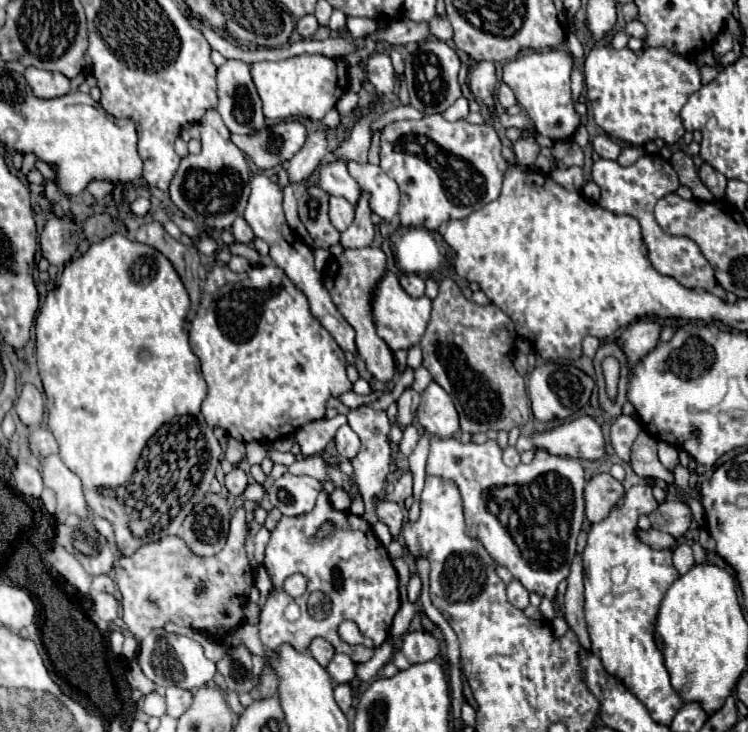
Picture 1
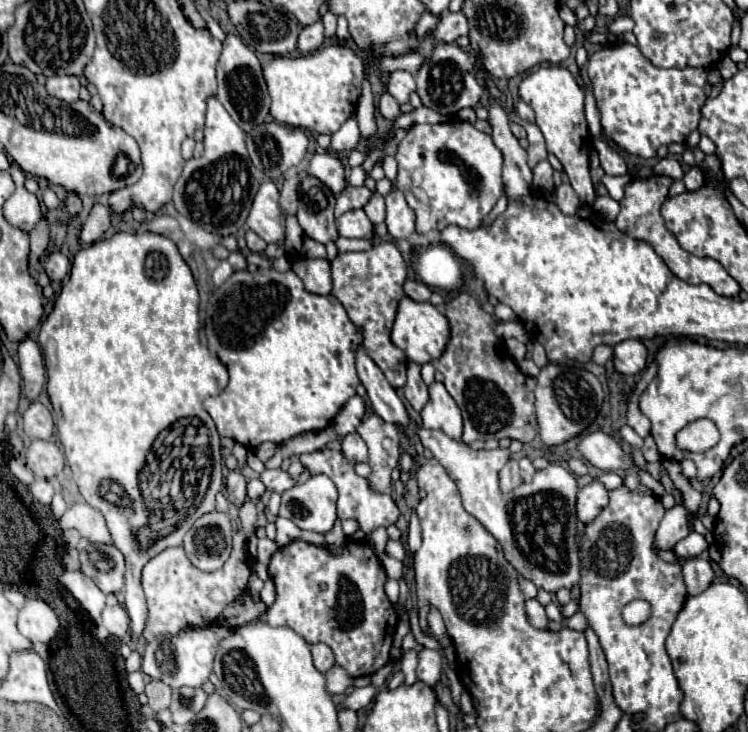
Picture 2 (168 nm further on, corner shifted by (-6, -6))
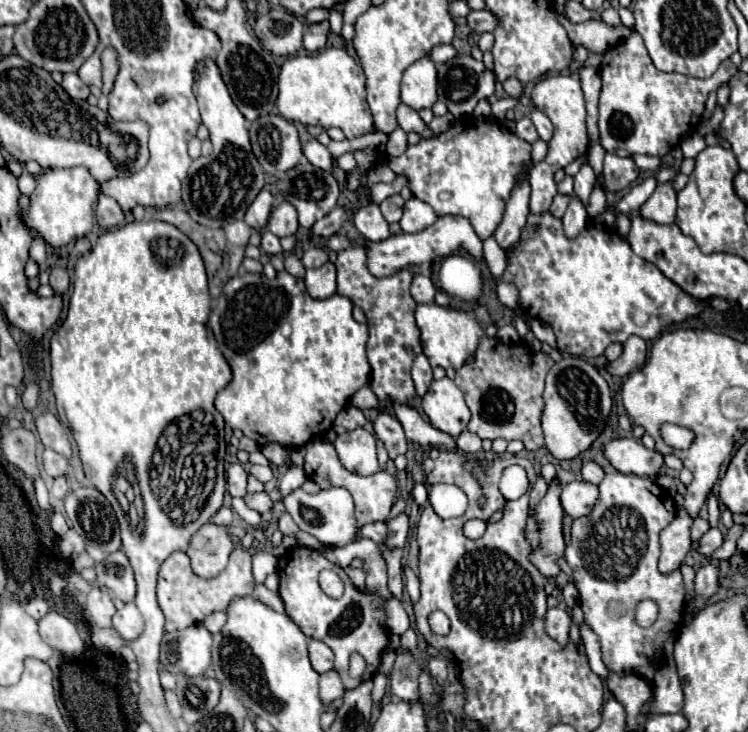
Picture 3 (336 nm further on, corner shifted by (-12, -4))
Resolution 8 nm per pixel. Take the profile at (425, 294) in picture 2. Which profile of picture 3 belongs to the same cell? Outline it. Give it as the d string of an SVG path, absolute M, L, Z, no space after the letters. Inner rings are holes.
M414 275L410 293L414 297L416 303L434 303L434 295L436 295L436 287L432 283L430 277L424 275Z

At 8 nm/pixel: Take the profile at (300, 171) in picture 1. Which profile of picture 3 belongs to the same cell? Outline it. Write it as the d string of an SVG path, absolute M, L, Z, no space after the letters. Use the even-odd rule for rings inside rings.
M282 201L270 215L268 221L268 229L276 235L276 237L286 237L298 231L298 211L292 203Z

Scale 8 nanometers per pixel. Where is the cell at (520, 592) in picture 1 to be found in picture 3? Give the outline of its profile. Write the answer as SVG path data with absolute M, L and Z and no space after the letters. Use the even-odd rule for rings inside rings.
M552 607L546 611L546 617L544 617L544 629L546 633L560 641L560 645L566 645L568 643L568 629L570 629L570 623L572 619L568 617L566 611L562 611L560 607Z

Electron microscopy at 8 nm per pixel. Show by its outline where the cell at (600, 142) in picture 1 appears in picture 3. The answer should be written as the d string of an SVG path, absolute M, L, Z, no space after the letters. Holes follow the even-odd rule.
M606 153L604 159L604 187L610 191L622 191L638 179L638 167L630 157Z

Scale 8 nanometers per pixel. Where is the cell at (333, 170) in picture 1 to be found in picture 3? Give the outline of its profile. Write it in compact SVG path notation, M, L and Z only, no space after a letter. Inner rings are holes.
M318 141L304 143L304 155L318 169L324 169L324 171L332 171L334 169L334 159L332 159L330 151L324 145L320 145Z

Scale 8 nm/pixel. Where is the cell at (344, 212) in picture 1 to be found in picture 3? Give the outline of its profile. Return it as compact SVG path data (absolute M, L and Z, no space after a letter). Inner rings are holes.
M368 203L366 207L360 207L354 213L354 227L360 231L360 235L368 241L384 241L390 237L388 223L380 213L380 207L374 203Z

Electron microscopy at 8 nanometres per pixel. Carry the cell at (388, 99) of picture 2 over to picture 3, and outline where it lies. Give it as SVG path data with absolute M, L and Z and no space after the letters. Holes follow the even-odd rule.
M400 103L398 105L398 109L396 109L396 119L398 119L398 125L408 133L408 131L416 131L416 133L424 133L426 131L426 123L418 117L418 113L412 109L412 107L408 107L408 105L404 105L404 103Z

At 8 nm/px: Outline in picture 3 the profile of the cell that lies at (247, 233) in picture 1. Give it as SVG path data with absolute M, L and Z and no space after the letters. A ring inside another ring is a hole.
M268 229L262 231L262 243L260 243L260 249L266 253L266 255L278 255L282 253L282 247L280 247L280 239L270 233Z

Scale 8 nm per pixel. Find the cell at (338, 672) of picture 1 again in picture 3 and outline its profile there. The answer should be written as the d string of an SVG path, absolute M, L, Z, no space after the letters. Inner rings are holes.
M334 669L320 675L320 697L324 703L332 703L332 701L340 699L344 695L344 691L346 689L342 685L342 679Z

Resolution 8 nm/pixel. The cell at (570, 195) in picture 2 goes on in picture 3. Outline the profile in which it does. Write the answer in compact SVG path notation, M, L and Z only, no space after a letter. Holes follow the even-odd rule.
M574 195L568 203L568 209L562 217L562 223L564 223L564 231L568 237L576 237L584 227L586 227L586 221L588 221L588 213L586 213L586 207L584 203Z

